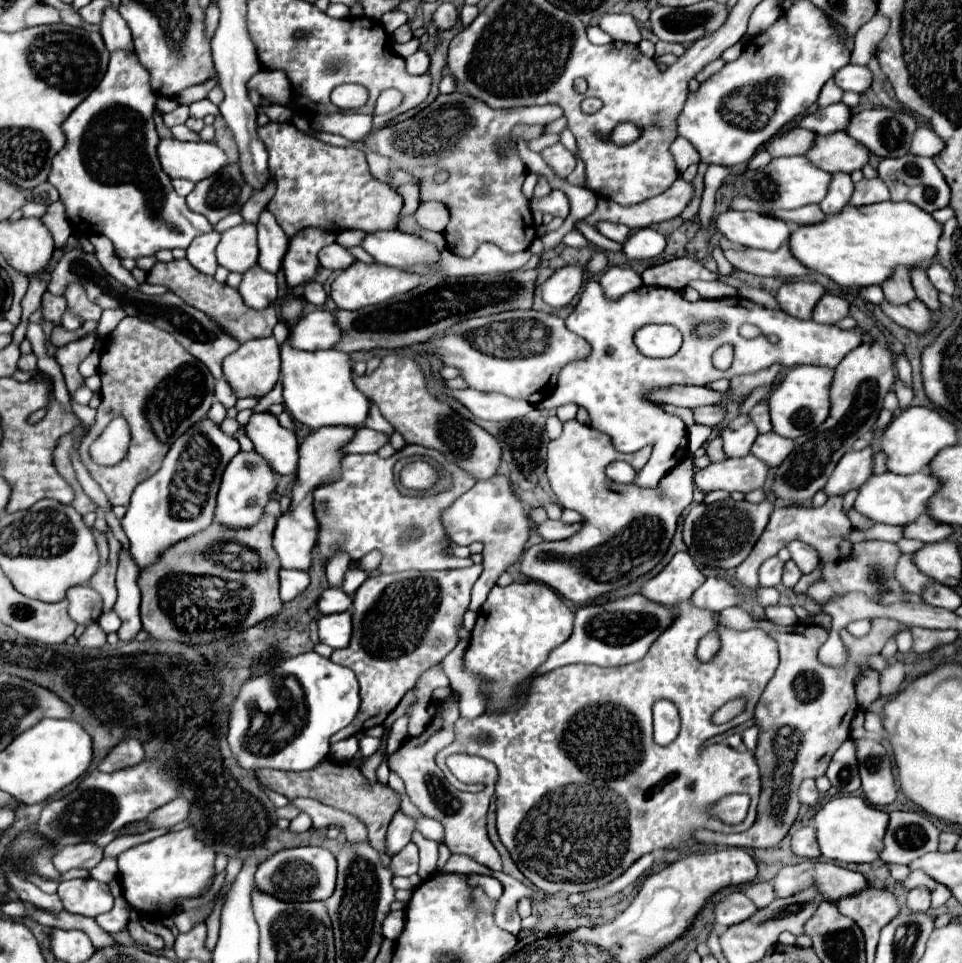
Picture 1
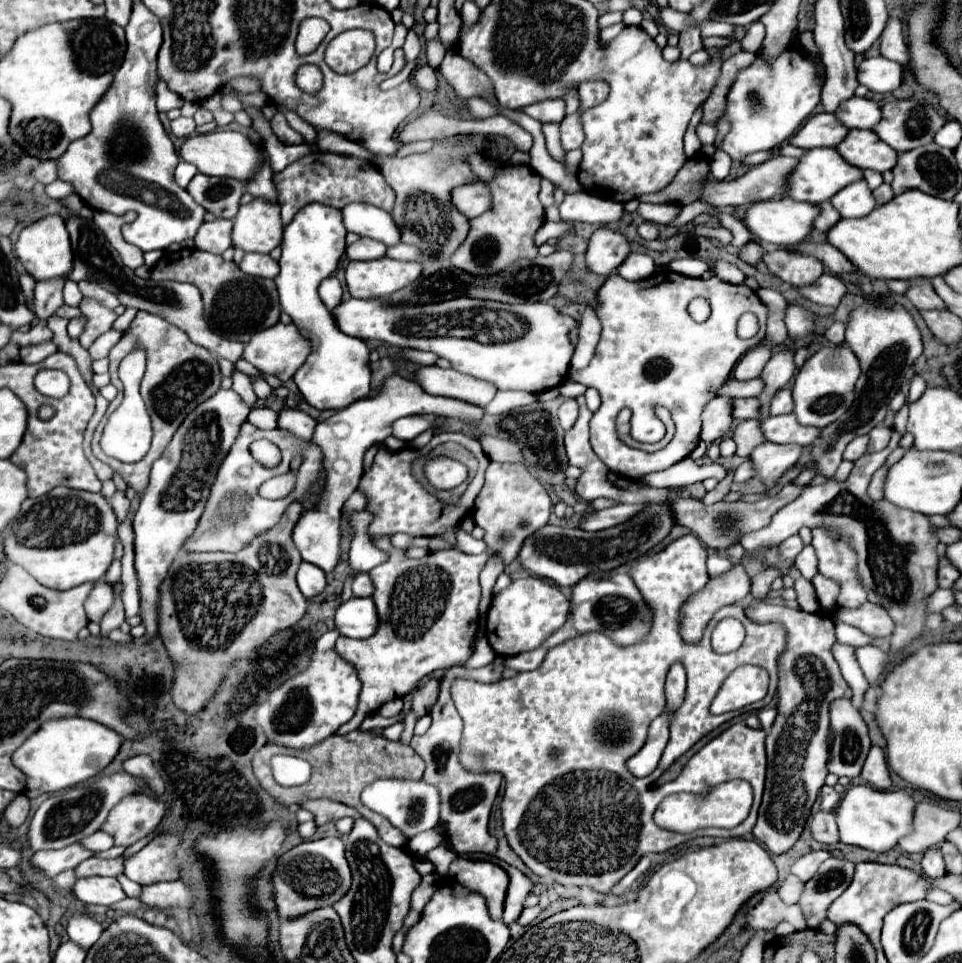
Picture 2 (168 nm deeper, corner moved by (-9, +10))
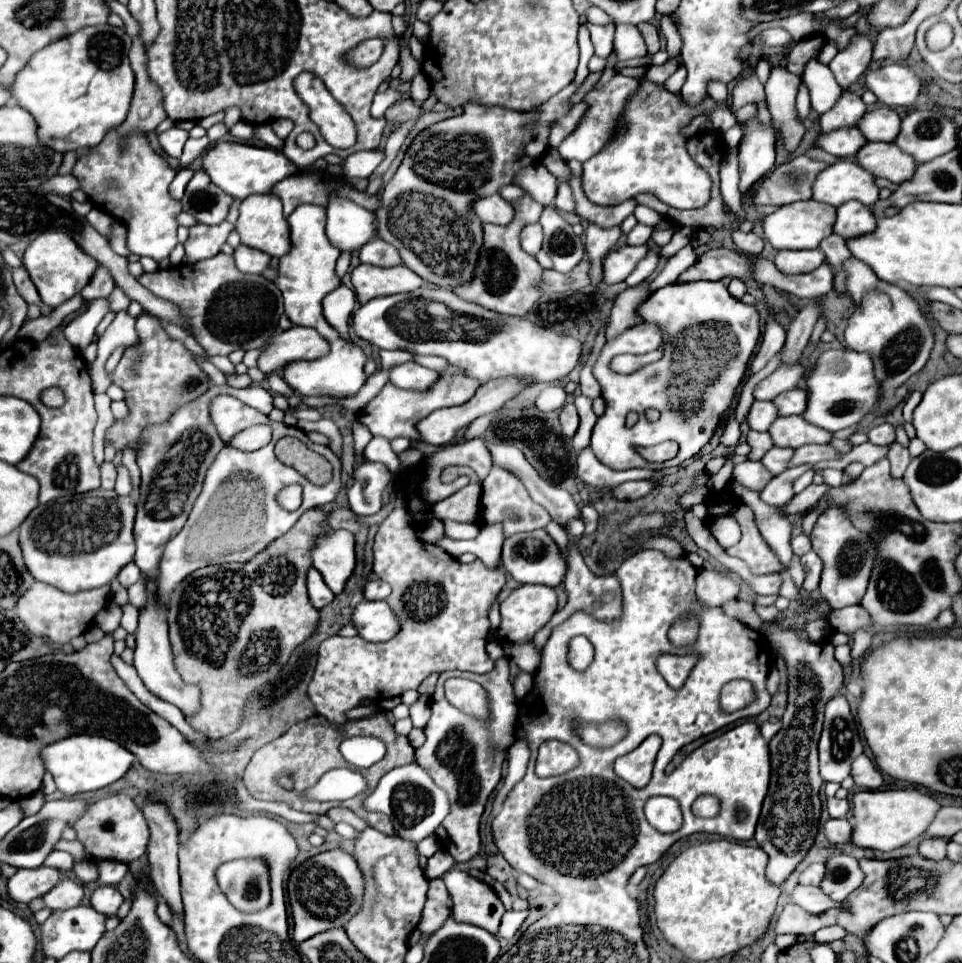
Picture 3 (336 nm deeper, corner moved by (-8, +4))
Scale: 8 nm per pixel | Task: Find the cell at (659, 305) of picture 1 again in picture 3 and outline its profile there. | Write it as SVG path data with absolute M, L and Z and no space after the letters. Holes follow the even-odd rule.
M702 280L702 282L686 282L686 284L678 284L678 282L676 282L676 284L670 284L670 286L664 286L664 288L660 288L660 290L656 290L654 294L650 294L650 298L648 298L648 300L646 300L644 304L640 304L640 316L644 318L644 324L640 324L640 326L632 326L632 328L628 328L626 332L622 332L622 334L620 334L620 336L616 338L616 340L612 340L612 342L608 342L608 344L604 344L604 348L602 348L602 352L600 352L600 356L598 356L598 362L594 364L594 376L596 376L596 380L600 382L600 388L602 388L602 398L606 400L606 412L604 412L604 416L602 416L602 418L598 418L598 422L596 422L596 426L594 426L594 430L592 430L592 442L590 442L590 448L594 450L594 454L596 454L596 458L598 458L598 460L600 460L600 462L602 462L604 466L608 466L608 468L612 468L612 470L628 470L628 468L652 468L652 470L660 470L660 468L662 468L662 464L652 464L652 462L646 462L646 460L644 460L644 458L642 458L640 454L636 454L636 448L638 448L638 446L654 446L654 444L660 444L660 442L666 442L666 440L674 440L674 442L678 442L678 446L680 446L680 450L678 450L678 456L670 460L670 468L672 468L672 466L678 466L678 464L682 464L684 460L688 460L688 458L692 458L692 456L696 456L696 454L698 454L698 452L700 452L700 450L704 448L704 444L708 444L708 442L710 442L710 438L714 436L714 432L716 432L716 428L718 428L718 424L720 424L720 420L722 420L722 416L724 416L724 414L726 414L726 412L728 412L730 408L734 408L734 404L736 404L736 390L738 390L738 386L740 386L740 384L744 382L744 376L746 376L746 370L748 370L748 362L750 362L750 356L752 356L750 352L754 352L754 348L756 348L756 344L758 344L758 338L760 338L760 328L758 328L758 326L760 326L760 322L758 322L760 318L758 318L758 312L756 312L756 308L754 308L754 306L750 306L750 304L744 304L744 302L740 302L740 300L736 300L736 298L732 298L724 282L704 282L704 280ZM664 332L666 332L666 334L670 336L670 342L668 342L668 344L664 344L664 342L662 342L662 340L664 340L664 338L662 338L662 334L664 334ZM662 344L664 344L664 356L662 356L662 358L660 358L658 362L654 362L654 364L648 364L646 368L642 368L642 370L638 370L638 372L632 372L632 374L628 374L628 376L622 376L622 374L614 374L614 372L612 372L612 370L608 368L608 364L610 364L610 360L612 360L614 356L618 356L618 354L646 354L646 352L652 352L652 350L658 350L658 348L660 348ZM648 408L654 408L654 410L658 410L658 412L660 412L660 418L658 418L656 422L650 422L650 420L648 420L648 418L644 416L644 412L646 412ZM630 410L634 410L634 412L638 412L638 416L640 416L640 420L638 420L638 424L636 424L634 428L626 428L626 426L624 426L624 420L626 420L626 414L628 414Z

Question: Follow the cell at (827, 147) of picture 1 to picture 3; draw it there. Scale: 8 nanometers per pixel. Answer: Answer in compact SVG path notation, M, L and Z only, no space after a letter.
M868 142L860 154L856 154L858 164L878 178L888 178L890 182L902 184L910 180L918 168L916 160L902 152L896 144L888 142Z

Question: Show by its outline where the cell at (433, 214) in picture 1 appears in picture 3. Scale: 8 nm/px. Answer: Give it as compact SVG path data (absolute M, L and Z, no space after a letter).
M498 194L488 198L478 198L474 202L474 212L482 222L490 222L490 224L506 226L514 220L514 206Z

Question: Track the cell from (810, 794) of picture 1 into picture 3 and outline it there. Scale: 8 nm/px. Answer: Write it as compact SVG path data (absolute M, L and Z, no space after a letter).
M828 798L828 812L830 812L830 818L846 818L850 812L850 802L838 800L838 798Z

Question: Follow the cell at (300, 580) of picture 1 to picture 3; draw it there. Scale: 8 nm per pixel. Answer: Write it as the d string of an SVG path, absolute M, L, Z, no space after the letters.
M316 568L308 570L308 594L310 594L312 606L316 606L318 610L334 600L332 590L328 590L326 582L322 580L322 576L320 576L320 572Z

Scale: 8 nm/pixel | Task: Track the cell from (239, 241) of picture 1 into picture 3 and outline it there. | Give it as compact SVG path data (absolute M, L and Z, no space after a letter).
M252 194L252 196L248 196L240 202L238 212L240 212L240 216L238 216L238 222L236 222L236 230L240 234L242 244L258 248L258 250L262 250L262 252L266 252L274 258L282 258L284 254L290 252L290 248L292 248L290 226L288 226L288 220L282 214L280 198L276 198L274 194L268 194L268 196L266 194L264 196Z

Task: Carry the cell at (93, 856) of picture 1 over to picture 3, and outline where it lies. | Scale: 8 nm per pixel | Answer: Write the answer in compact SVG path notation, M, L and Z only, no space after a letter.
M40 866L36 870L20 868L8 880L8 894L14 902L26 902L28 904L30 900L40 898L48 890L52 890L60 878L62 878L62 872L56 868L46 868L46 866Z

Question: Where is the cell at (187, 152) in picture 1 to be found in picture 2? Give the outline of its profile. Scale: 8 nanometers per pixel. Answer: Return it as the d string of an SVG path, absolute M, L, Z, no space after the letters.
M221 130L221 132L209 132L209 134L195 134L183 140L183 146L179 148L179 158L185 162L191 162L197 166L201 174L207 176L227 176L237 180L249 180L253 172L261 166L263 154L259 148L241 132L235 130Z

